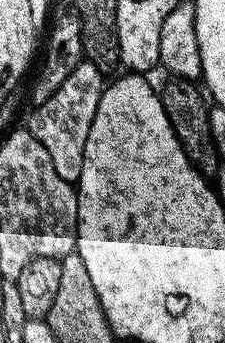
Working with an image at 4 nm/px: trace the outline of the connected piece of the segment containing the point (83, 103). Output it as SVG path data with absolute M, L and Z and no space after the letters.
M81 61L62 81L62 89L50 97L50 101L39 104L35 108L32 120L26 123L27 130L50 153L50 161L54 161L54 169L62 181L79 184L82 173L82 161L86 153L86 137L90 137L90 125L94 125L94 113L98 113L98 101L106 86L105 72L100 71L93 63Z

